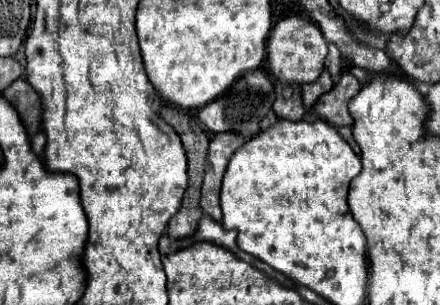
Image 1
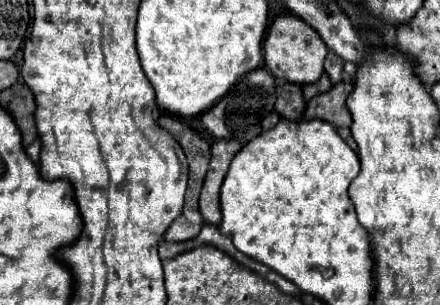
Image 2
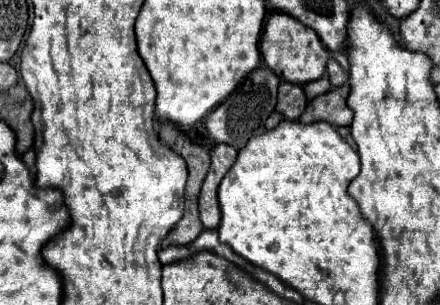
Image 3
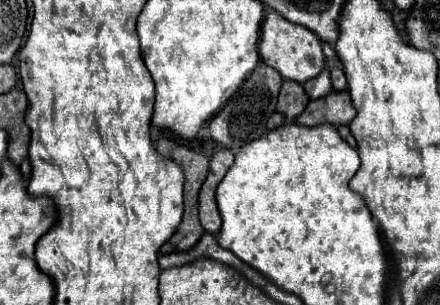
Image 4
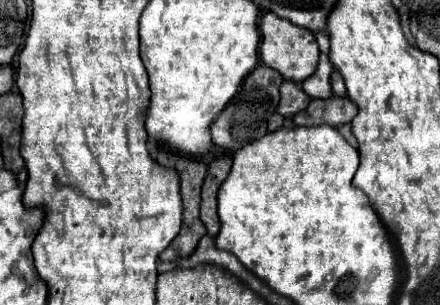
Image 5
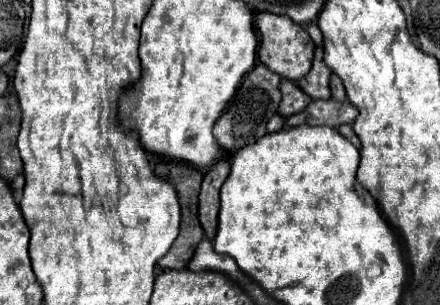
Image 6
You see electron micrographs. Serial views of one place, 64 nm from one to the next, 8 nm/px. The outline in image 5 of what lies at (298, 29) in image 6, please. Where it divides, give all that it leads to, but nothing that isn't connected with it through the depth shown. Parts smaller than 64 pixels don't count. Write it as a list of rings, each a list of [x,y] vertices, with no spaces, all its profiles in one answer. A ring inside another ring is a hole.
[[[264,12],[262,20],[260,20],[260,32],[262,32],[260,60],[264,64],[278,70],[288,80],[294,78],[296,82],[304,82],[306,78],[310,78],[314,74],[314,70],[318,66],[320,50],[318,50],[316,36],[310,30],[296,26],[290,20],[280,20],[280,16],[276,16],[274,12]]]

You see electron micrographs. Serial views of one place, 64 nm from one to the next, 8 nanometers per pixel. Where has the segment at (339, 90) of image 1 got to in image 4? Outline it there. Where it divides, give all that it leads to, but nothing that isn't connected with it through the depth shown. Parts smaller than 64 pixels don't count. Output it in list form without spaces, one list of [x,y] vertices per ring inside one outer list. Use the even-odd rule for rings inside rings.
[[[348,90],[340,92],[330,92],[324,98],[310,100],[308,108],[296,118],[298,124],[302,126],[316,126],[316,124],[348,124],[354,118],[356,110],[350,104],[350,94]]]

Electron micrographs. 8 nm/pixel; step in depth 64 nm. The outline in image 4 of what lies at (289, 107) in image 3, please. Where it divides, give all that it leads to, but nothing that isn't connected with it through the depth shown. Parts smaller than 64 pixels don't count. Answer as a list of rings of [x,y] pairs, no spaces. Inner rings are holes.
[[[284,80],[276,110],[280,114],[284,114],[286,120],[294,120],[296,116],[300,116],[300,112],[306,108],[306,104],[308,104],[308,96],[306,96],[302,84],[292,82],[292,80]]]

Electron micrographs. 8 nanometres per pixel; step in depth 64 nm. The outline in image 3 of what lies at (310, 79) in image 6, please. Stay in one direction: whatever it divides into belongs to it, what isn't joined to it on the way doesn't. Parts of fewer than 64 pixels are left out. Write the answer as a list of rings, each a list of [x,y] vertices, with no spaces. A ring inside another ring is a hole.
[[[324,74],[320,80],[308,82],[308,84],[304,84],[302,88],[304,88],[304,92],[306,92],[306,98],[312,100],[312,98],[328,92],[328,88],[332,88],[332,86],[330,86],[330,80],[328,80],[328,74]]]

